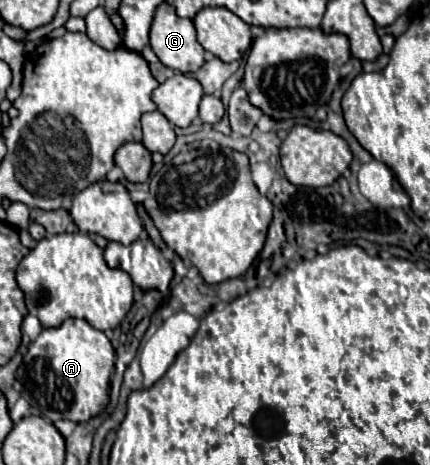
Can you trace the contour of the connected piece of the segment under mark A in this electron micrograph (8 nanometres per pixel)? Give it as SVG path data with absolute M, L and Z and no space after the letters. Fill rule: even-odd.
M67 318L59 328L45 328L37 340L29 346L23 356L23 364L17 368L17 380L23 390L21 396L31 404L31 408L49 422L55 420L71 420L71 422L87 422L89 418L101 414L109 404L109 380L115 368L115 350L107 336L93 328L87 320Z

